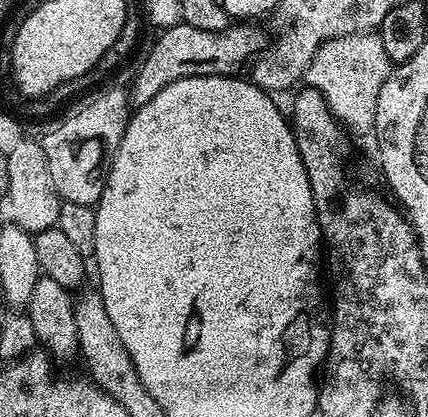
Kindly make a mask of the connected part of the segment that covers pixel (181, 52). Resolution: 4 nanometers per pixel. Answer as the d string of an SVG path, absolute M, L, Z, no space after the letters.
M187 22L165 27L162 34L150 46L146 59L134 74L134 83L128 86L131 107L148 104L156 92L181 78L196 76L234 76L239 73L242 62L259 53L258 30L254 24L231 24L227 30L204 32L204 28L192 28Z

